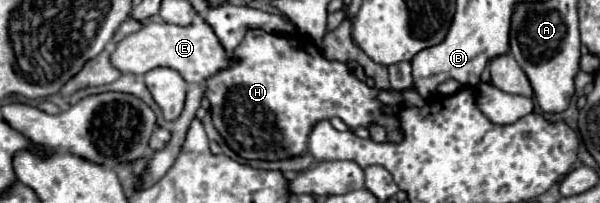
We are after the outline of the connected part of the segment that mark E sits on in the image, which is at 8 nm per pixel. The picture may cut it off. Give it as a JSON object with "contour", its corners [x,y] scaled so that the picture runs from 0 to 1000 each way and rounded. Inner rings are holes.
{"contour":[[[327,84],[323,113],[310,133],[283,113],[237,123],[233,153],[207,182],[187,261],[187,320],[203,360],[217,350],[227,369],[240,369],[257,330],[283,330],[293,340],[313,409],[337,409],[357,379],[363,350],[393,320],[397,300],[397,281],[370,241],[370,212],[363,202],[360,163],[350,143],[350,123],[343,123],[343,103],[337,103],[337,84]]]}

